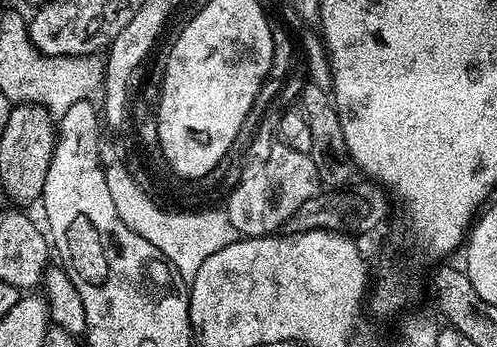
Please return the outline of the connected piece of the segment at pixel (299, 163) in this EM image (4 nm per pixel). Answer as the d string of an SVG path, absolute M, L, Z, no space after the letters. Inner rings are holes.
M276 145L266 153L265 159L250 166L241 176L239 185L227 196L227 214L231 225L235 225L238 236L260 237L280 232L285 222L314 194L319 180L308 154L293 151L290 147Z

